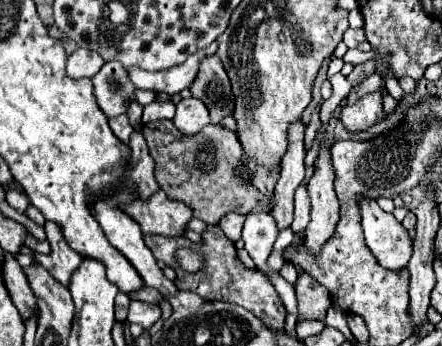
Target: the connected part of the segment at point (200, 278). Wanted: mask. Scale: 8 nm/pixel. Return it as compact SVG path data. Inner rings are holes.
M209 226L207 228L207 232L203 234L203 244L189 242L187 238L165 240L165 236L145 236L145 244L153 250L153 254L155 254L157 260L163 260L167 266L171 266L177 272L175 284L181 290L197 292L205 300L223 300L223 302L239 304L239 306L247 308L249 312L253 312L257 318L265 320L265 324L269 324L269 328L285 330L285 306L281 304L281 298L279 298L275 286L257 268L251 270L251 268L247 268L247 266L241 264L241 260L237 258L233 242L219 230L219 226ZM179 248L189 248L193 252L195 250L201 252L201 256L205 258L205 266L201 270L197 270L197 272L185 272L179 266L179 260L175 258L175 252Z

